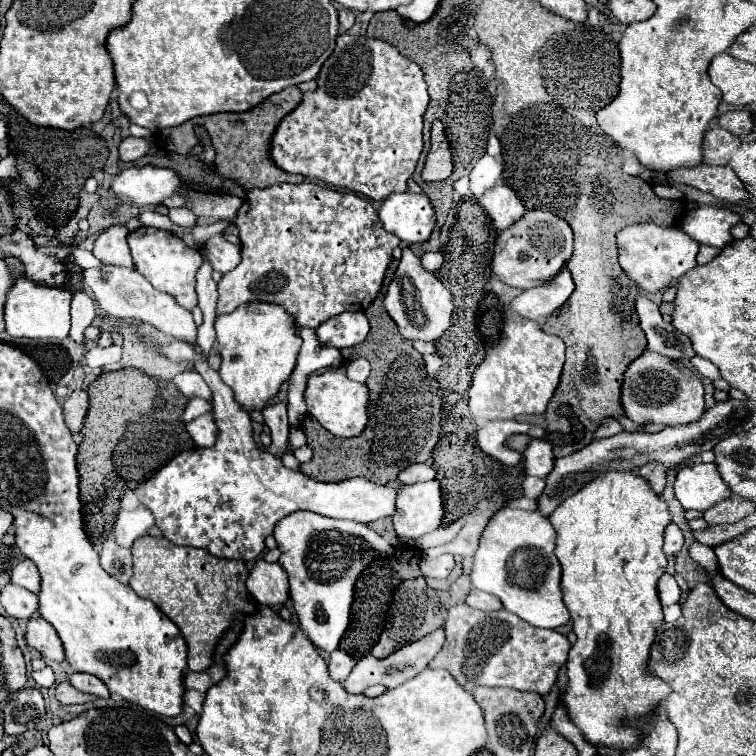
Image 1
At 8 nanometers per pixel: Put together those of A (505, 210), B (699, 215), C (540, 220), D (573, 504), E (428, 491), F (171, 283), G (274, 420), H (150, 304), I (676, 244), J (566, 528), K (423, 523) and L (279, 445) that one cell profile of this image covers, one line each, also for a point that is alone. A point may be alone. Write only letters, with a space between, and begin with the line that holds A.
A
B
C
D J
E K
F
G L
H
I

